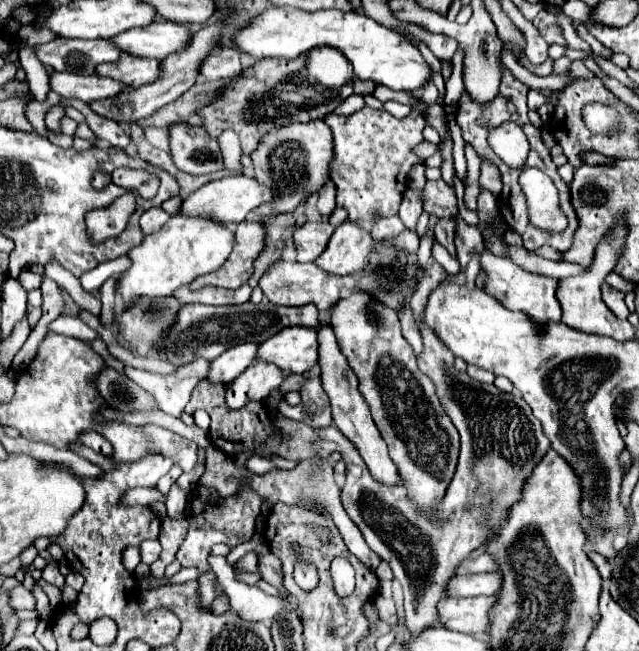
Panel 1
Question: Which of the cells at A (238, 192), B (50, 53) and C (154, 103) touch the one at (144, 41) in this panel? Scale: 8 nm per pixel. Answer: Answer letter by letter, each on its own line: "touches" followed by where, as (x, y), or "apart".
A: apart
B: touches (115, 46)
C: touches (180, 49)

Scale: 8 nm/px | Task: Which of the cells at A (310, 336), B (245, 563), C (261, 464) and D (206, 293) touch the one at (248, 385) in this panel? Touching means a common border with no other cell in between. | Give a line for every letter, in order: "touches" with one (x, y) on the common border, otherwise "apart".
A: touches (272, 364)
B: apart
C: apart
D: apart

